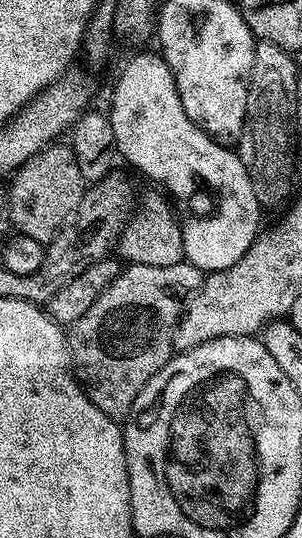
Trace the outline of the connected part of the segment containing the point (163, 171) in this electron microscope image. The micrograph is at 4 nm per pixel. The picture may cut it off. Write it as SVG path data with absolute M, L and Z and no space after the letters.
M147 52L136 53L139 54L136 58L129 59L124 64L119 79L114 79L113 82L115 95L109 117L113 124L115 149L122 161L124 158L129 165L136 166L145 177L160 182L164 186L162 189L173 199L174 209L181 219L183 228L184 259L204 272L224 270L237 264L237 260L245 256L245 252L255 243L261 230L261 207L253 192L249 172L245 172L234 149L210 138L201 127L193 124L193 120L189 120L189 116L185 116L185 108L181 108L181 96L177 96L173 72L162 53L143 53Z

